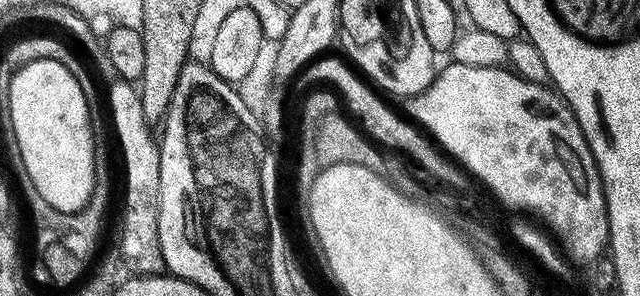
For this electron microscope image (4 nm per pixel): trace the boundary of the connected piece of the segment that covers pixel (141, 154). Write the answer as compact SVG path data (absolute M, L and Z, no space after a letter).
M115 81L116 83L112 84L110 87L110 115L112 118L114 118L114 131L116 134L118 134L118 143L120 146L122 146L122 155L124 158L126 158L126 212L122 215L122 255L121 258L124 260L126 258L126 263L128 266L131 267L131 272L137 273L138 275L161 275L163 272L166 271L166 262L164 261L164 257L162 256L162 250L160 249L160 233L158 232L158 206L160 205L160 193L162 192L162 186L160 185L160 143L159 140L156 138L156 135L153 135L151 124L146 122L146 118L144 117L144 109L142 108L142 97L141 94L136 90L135 84L133 82L127 82L127 81Z

